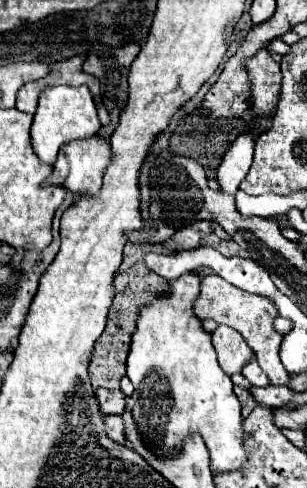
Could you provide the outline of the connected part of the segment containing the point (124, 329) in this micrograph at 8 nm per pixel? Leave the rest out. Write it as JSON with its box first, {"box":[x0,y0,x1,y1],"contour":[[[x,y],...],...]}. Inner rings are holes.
{"box":[88,262,170,388],"contour":[[[142,262],[134,264],[130,270],[120,272],[114,278],[114,300],[108,312],[108,322],[104,332],[100,334],[100,338],[94,344],[94,352],[92,352],[92,360],[88,366],[88,374],[90,374],[90,382],[94,388],[120,388],[120,378],[126,374],[126,356],[130,352],[130,342],[132,342],[132,332],[136,330],[136,320],[138,320],[138,312],[142,306],[152,304],[156,298],[166,296],[170,290],[170,284],[150,272]]]}

